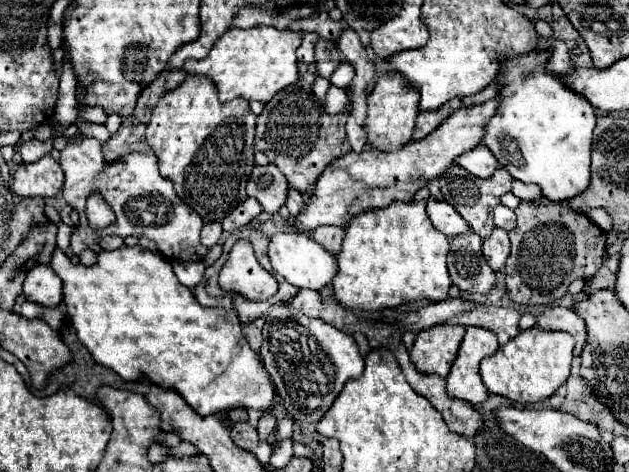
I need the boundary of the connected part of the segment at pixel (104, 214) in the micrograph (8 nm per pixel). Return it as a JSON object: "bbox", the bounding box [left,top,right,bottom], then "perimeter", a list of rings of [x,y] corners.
{"bbox":[87,195,113,229],"perimeter":[[[95,195],[95,211],[87,211],[87,219],[93,229],[103,229],[113,223],[113,211],[109,211],[109,207],[101,203],[101,197]]]}

